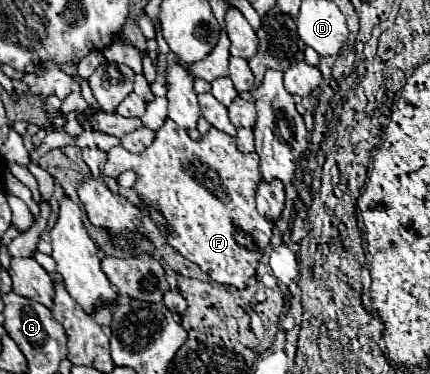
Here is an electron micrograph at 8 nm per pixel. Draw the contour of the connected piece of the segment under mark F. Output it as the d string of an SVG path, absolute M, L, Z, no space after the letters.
M165 119L165 125L155 133L155 141L141 155L133 155L123 147L107 151L103 175L119 175L127 169L139 175L133 191L153 209L159 209L173 225L175 235L163 231L169 245L191 263L197 263L213 281L245 289L263 251L269 247L273 229L255 209L255 193L261 181L259 155L241 153L235 137L215 127L201 141L193 141L183 127Z

